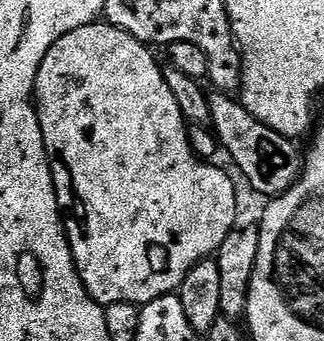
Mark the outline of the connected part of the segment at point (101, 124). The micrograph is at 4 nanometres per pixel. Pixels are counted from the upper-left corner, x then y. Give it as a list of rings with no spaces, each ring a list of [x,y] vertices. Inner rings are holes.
[[[98,20],[83,28],[75,28],[75,32],[67,32],[67,36],[59,39],[51,48],[51,52],[47,52],[37,77],[37,119],[41,125],[49,167],[57,189],[57,203],[63,211],[65,232],[69,235],[69,247],[82,284],[87,288],[89,295],[103,307],[120,302],[133,302],[142,307],[159,296],[174,293],[187,276],[187,272],[191,272],[191,268],[216,255],[223,240],[227,240],[234,233],[233,225],[237,222],[236,184],[229,179],[227,171],[220,170],[217,166],[209,166],[213,164],[198,158],[189,145],[183,144],[183,138],[181,142],[183,119],[179,108],[175,106],[175,96],[171,96],[171,88],[167,88],[165,77],[161,74],[161,66],[153,59],[152,53],[154,54],[154,51],[135,36],[110,26],[104,20]],[[104,98],[122,98],[125,106],[100,106],[97,102],[103,101]]]

